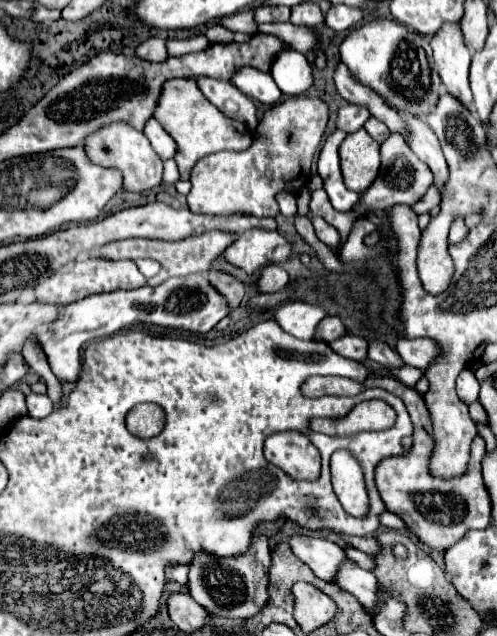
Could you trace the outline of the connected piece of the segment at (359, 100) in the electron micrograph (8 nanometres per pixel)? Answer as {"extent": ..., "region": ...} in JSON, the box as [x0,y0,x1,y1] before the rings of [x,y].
{"extent":[334,62,404,136],"region":[[[338,62],[334,70],[334,82],[342,98],[356,104],[368,104],[368,108],[372,108],[372,116],[376,116],[378,120],[384,120],[390,132],[400,132],[404,136],[404,124],[400,124],[400,116],[396,116],[396,112],[392,112],[392,108],[388,108],[372,88],[360,84],[346,68],[344,62]]]}

